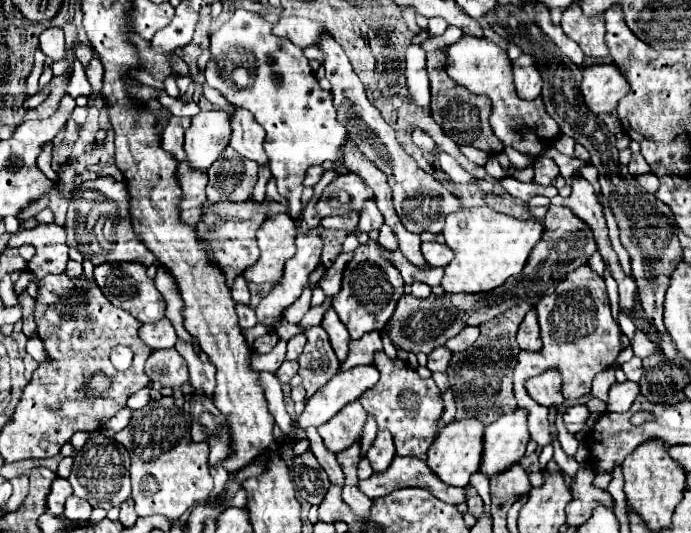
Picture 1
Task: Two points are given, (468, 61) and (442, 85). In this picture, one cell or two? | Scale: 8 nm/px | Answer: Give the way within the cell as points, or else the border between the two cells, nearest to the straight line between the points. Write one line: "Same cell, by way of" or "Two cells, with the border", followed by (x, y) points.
Two cells, with the border (447, 47), (445, 67), (448, 76), (457, 85), (468, 89), (469, 93), (485, 95), (488, 98)

